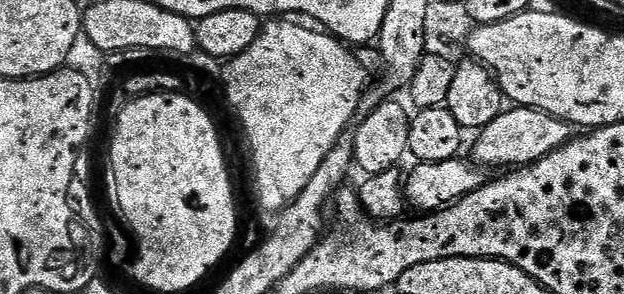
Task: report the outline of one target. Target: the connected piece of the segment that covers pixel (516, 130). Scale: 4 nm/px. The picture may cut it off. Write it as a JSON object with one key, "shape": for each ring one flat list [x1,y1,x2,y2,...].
{"shape":[[510,107,499,117,492,119,492,123,488,123,485,129,477,134,477,137,478,142,474,145,475,158,473,157,473,160,479,166,510,165,506,167,521,167,531,165,533,161,538,161,552,150,566,144,571,140,572,129,567,122,547,113,541,113,539,109]]}

